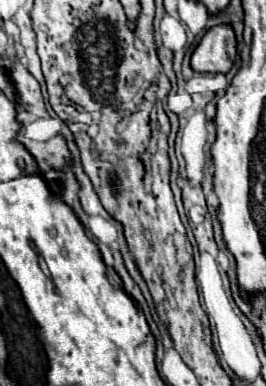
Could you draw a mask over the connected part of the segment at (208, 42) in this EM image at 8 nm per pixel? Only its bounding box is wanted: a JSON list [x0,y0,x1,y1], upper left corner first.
[191,25,235,73]

